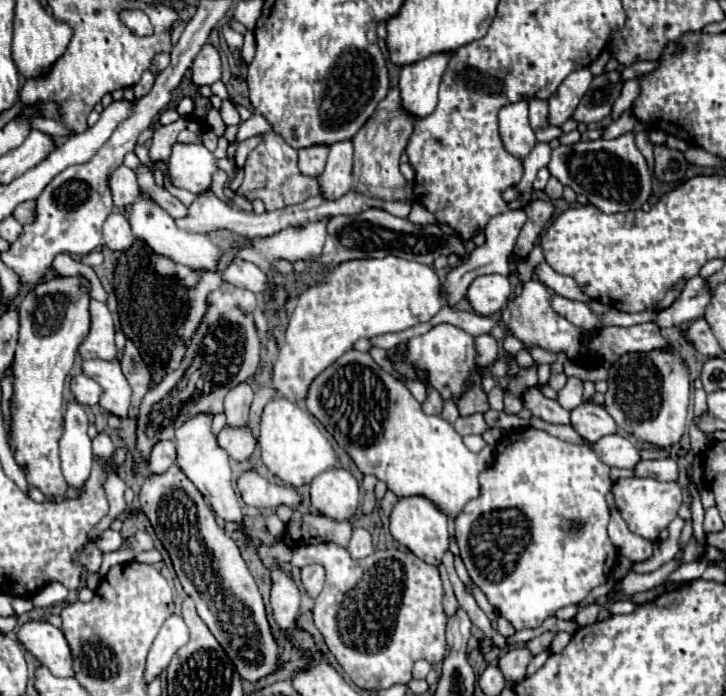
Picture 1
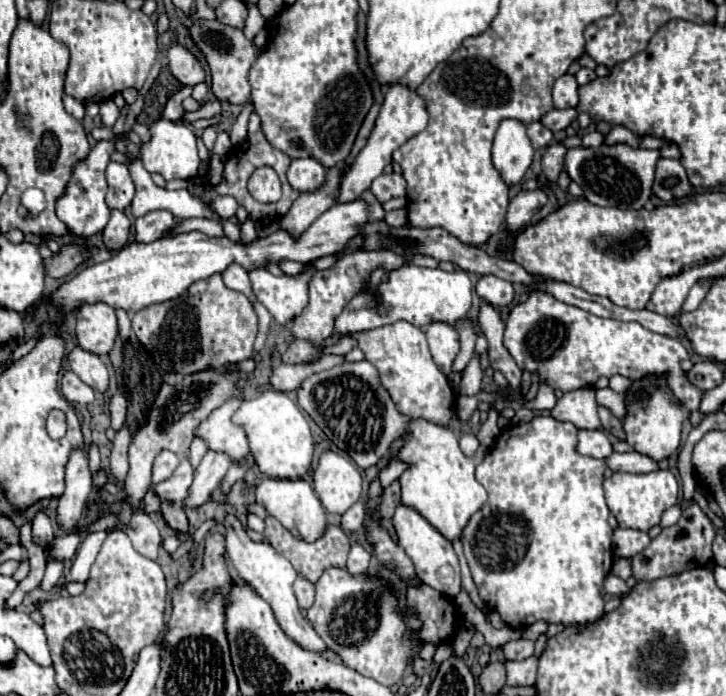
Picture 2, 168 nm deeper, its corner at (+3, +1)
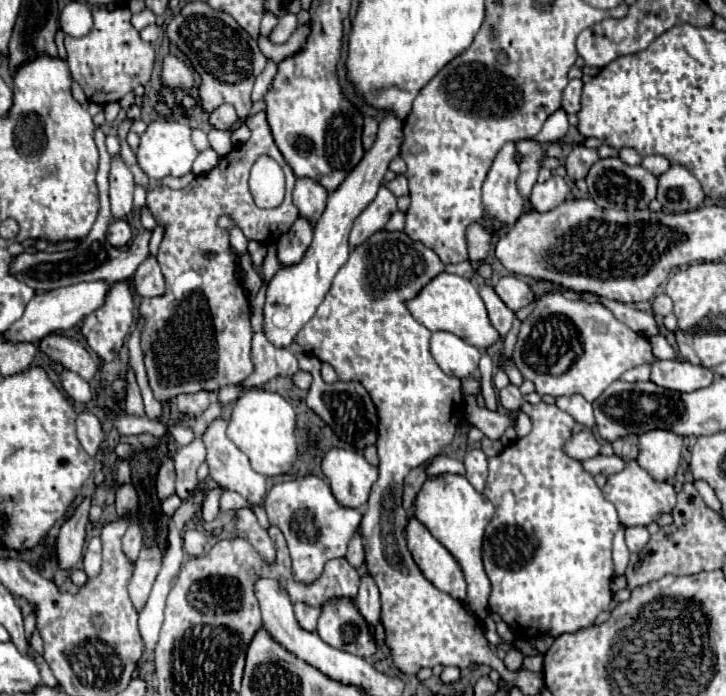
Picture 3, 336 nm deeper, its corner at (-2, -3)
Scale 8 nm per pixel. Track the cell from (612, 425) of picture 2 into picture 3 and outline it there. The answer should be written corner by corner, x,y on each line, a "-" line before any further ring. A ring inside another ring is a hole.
624,436
620,440
612,442
614,454
622,456
626,460
634,460
638,456
638,436

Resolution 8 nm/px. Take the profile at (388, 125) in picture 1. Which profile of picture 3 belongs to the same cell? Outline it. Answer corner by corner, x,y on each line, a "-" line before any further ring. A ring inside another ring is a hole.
376,118
366,120
366,126
364,126
364,136
362,136
362,140
364,140
364,148
372,148
374,138
376,138
376,126
378,126
378,120
376,120

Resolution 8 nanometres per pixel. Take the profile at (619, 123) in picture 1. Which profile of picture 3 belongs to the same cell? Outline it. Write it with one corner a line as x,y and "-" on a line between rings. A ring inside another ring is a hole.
576,146
566,158
566,172
570,180
580,180
588,174
590,166
598,160
598,150
588,146

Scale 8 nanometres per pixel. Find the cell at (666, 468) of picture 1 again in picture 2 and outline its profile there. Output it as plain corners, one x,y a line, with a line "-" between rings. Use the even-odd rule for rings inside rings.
613,452
611,456
605,458
605,464
607,464
613,472
645,474
645,472
659,470
659,464
657,464
655,460
651,460
649,456
643,456
643,454
639,454
639,452
625,452
625,454

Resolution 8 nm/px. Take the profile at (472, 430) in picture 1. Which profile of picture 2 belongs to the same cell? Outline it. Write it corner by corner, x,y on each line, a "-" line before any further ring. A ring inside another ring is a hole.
475,354
473,360
467,364
461,382
459,382
459,394
463,396
475,396
481,390
481,380
483,380
483,370
479,366
479,356

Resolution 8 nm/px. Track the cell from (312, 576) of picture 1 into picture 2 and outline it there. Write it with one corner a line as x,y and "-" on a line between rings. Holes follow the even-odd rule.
301,576
295,580
293,584
293,592
297,596
297,602
299,602
299,608
303,610
309,610
313,600
315,600
315,586
309,582
309,580
303,580

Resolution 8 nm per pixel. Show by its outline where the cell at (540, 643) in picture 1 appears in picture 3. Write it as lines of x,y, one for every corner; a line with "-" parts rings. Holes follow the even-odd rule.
510,648
510,650
506,652
504,664
506,664
510,670
518,670
518,668
522,668
522,664
524,664
524,654
522,654
520,650
516,650
516,648

